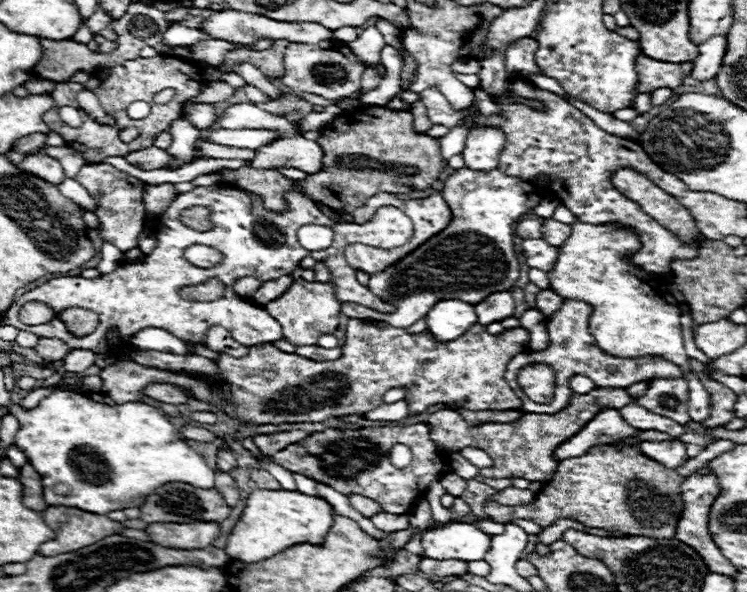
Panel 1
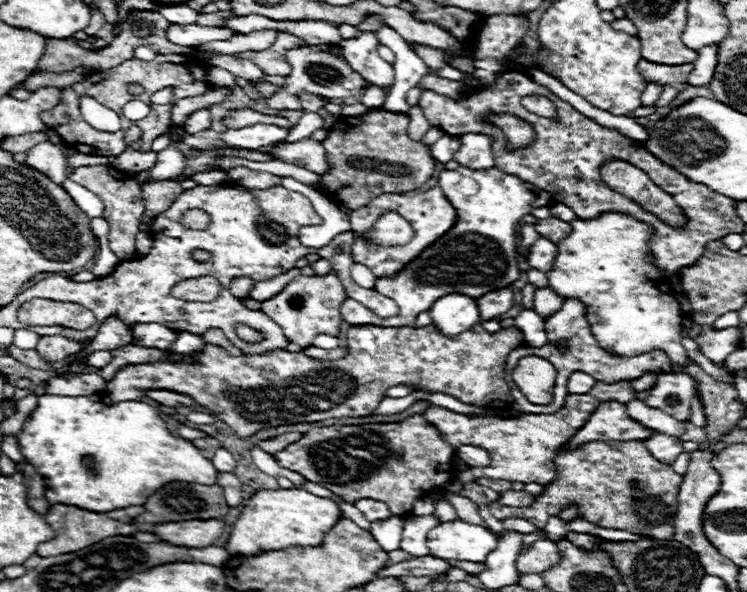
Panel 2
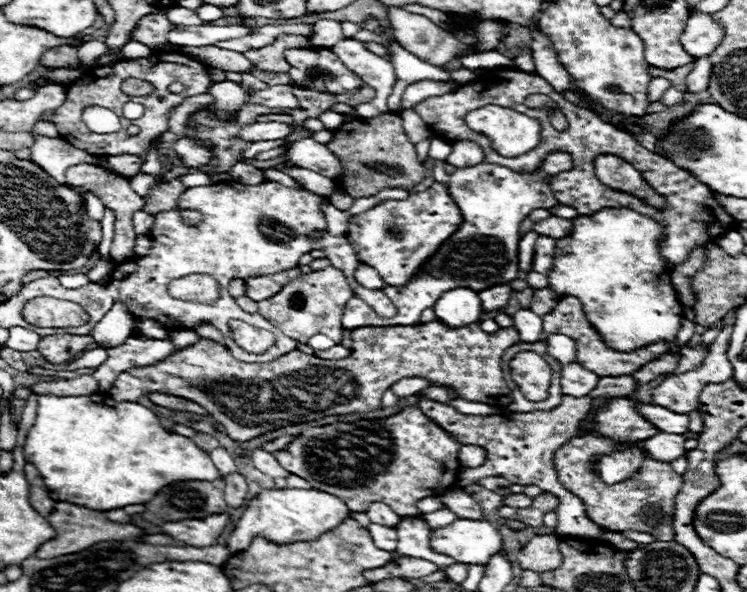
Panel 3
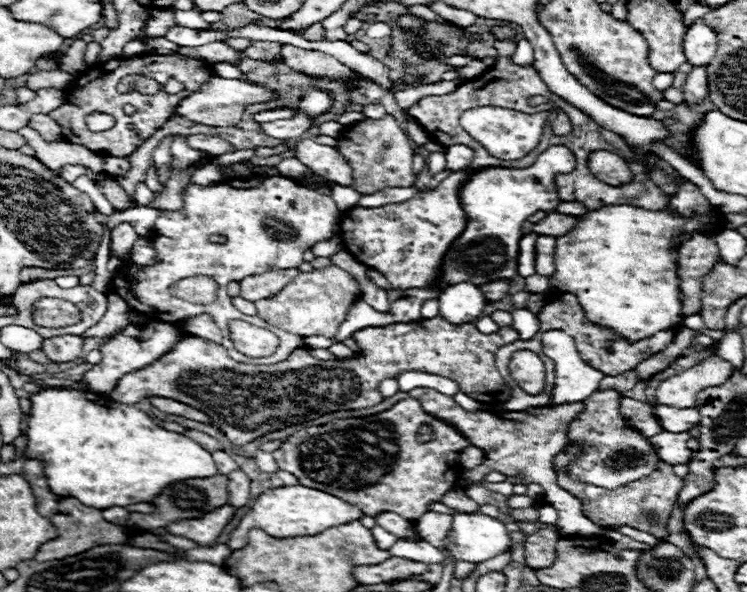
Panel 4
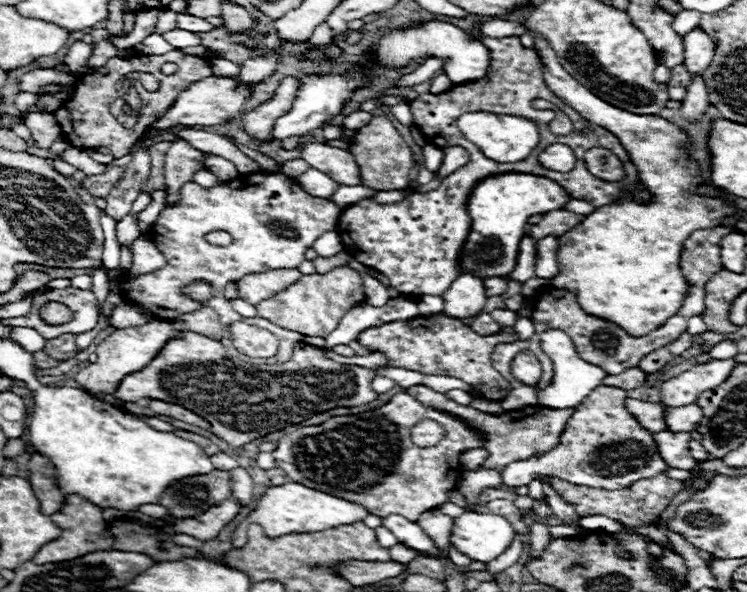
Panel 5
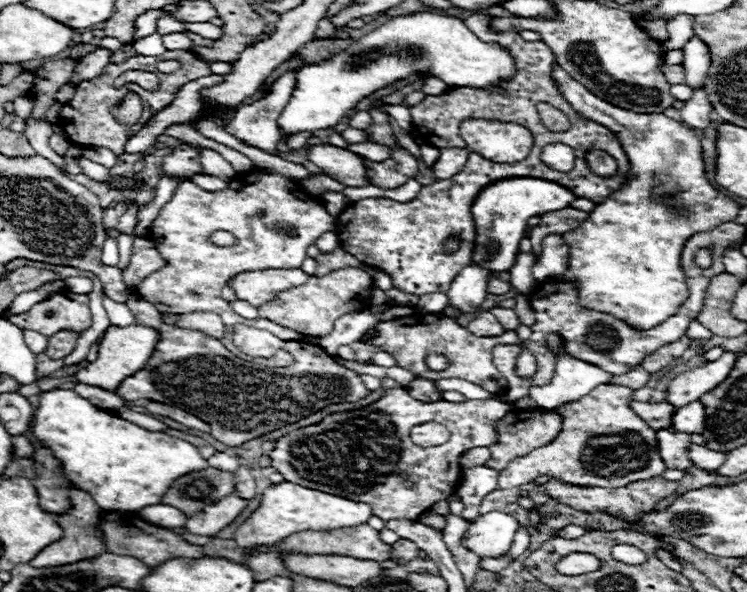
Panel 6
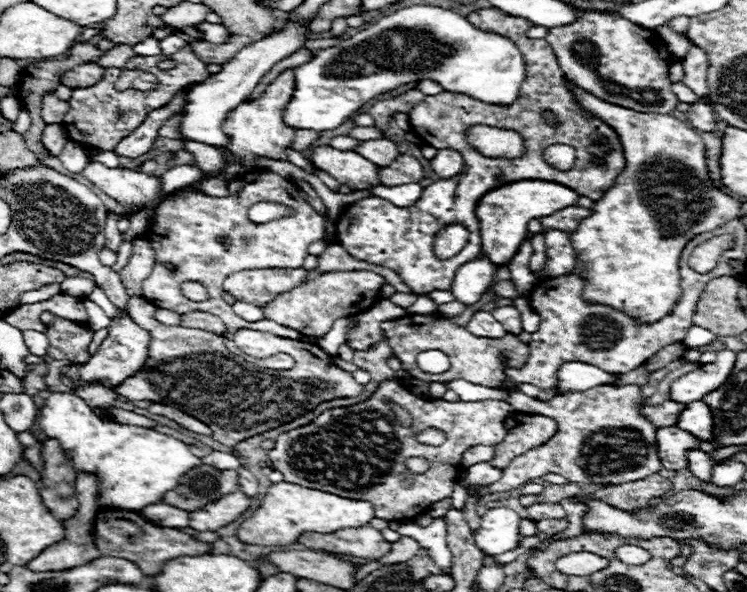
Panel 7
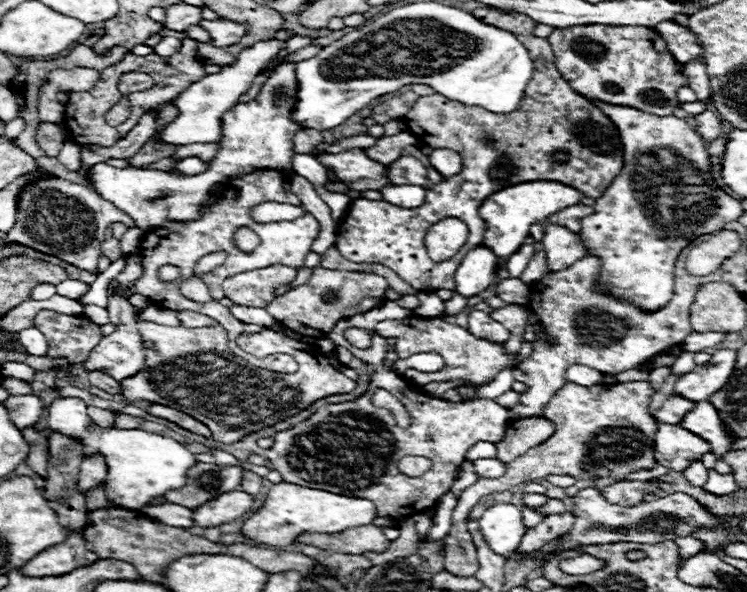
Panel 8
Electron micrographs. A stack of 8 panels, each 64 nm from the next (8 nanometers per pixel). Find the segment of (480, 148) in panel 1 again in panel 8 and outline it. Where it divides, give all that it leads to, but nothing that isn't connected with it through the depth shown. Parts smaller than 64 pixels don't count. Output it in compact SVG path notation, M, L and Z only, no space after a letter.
M434 150L430 156L430 164L444 176L456 176L462 170L462 158L454 150Z

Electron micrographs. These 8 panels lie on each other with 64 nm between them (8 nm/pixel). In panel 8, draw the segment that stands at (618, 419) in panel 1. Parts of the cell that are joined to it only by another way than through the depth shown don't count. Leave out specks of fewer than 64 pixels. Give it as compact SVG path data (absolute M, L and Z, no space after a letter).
M670 396L664 406L654 414L654 418L658 422L666 422L666 424L678 424L682 420L682 416L686 416L686 412L694 410L694 402L690 400L682 400L680 396Z

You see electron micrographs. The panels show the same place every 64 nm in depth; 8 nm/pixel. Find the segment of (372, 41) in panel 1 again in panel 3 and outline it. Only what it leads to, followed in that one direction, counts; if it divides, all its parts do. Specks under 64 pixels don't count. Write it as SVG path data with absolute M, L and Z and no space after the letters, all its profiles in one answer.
M340 40L338 44L334 44L330 48L352 72L356 72L358 76L362 76L362 80L366 84L370 84L372 88L376 88L376 98L372 98L368 104L358 104L354 114L362 116L362 118L370 118L370 116L380 116L380 112L388 112L386 100L394 88L396 76L394 76L394 68L392 62L388 62L386 58L380 58L368 50L362 48L362 42L356 40Z

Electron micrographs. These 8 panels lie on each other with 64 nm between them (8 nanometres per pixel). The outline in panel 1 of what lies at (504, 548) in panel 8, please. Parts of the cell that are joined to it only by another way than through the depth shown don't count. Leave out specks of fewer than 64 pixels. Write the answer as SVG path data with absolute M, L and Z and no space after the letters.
M454 522L426 532L422 546L424 556L434 560L484 560L490 548L490 534L484 534L472 524Z

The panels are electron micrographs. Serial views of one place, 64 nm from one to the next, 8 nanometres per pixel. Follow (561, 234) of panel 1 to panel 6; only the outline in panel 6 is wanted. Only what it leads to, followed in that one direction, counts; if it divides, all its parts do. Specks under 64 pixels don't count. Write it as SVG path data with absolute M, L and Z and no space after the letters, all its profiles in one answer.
M570 207L540 216L540 224L538 224L536 228L532 228L532 230L530 230L530 236L528 236L530 242L532 242L535 259L538 260L541 255L540 247L542 245L542 240L544 240L544 236L548 236L548 234L564 234L564 232L570 232L570 230L578 228L578 224L580 224L582 220L586 220L588 216L589 213Z

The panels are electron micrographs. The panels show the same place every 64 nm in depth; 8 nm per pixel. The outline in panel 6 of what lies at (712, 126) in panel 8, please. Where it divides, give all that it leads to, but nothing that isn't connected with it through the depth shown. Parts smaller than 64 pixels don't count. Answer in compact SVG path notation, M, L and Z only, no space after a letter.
M694 90L692 98L684 102L684 108L680 110L682 122L686 122L692 128L708 128L712 124L710 120L710 112L712 112L712 104L706 96L704 90Z

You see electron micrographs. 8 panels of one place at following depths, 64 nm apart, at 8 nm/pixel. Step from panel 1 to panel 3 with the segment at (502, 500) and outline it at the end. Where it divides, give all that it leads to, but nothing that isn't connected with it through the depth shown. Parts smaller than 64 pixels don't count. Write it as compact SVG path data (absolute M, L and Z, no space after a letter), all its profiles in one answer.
M508 494L504 498L504 504L512 506L512 508L528 508L532 504L532 498L526 494Z

